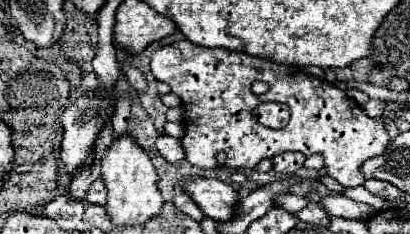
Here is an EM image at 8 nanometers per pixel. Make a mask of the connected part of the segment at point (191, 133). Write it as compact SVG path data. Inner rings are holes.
M182 39L158 49L152 55L150 67L154 77L168 83L182 101L186 121L182 145L186 159L196 167L254 169L258 161L286 151L298 151L306 157L320 153L330 177L344 187L356 187L366 181L360 165L370 157L382 155L388 147L388 131L382 117L368 117L344 91L328 81L310 79L292 65L278 65L222 47L200 47ZM254 81L270 83L270 91L260 97L254 95L250 91ZM262 101L288 103L292 113L288 127L276 131L256 123L252 111Z

